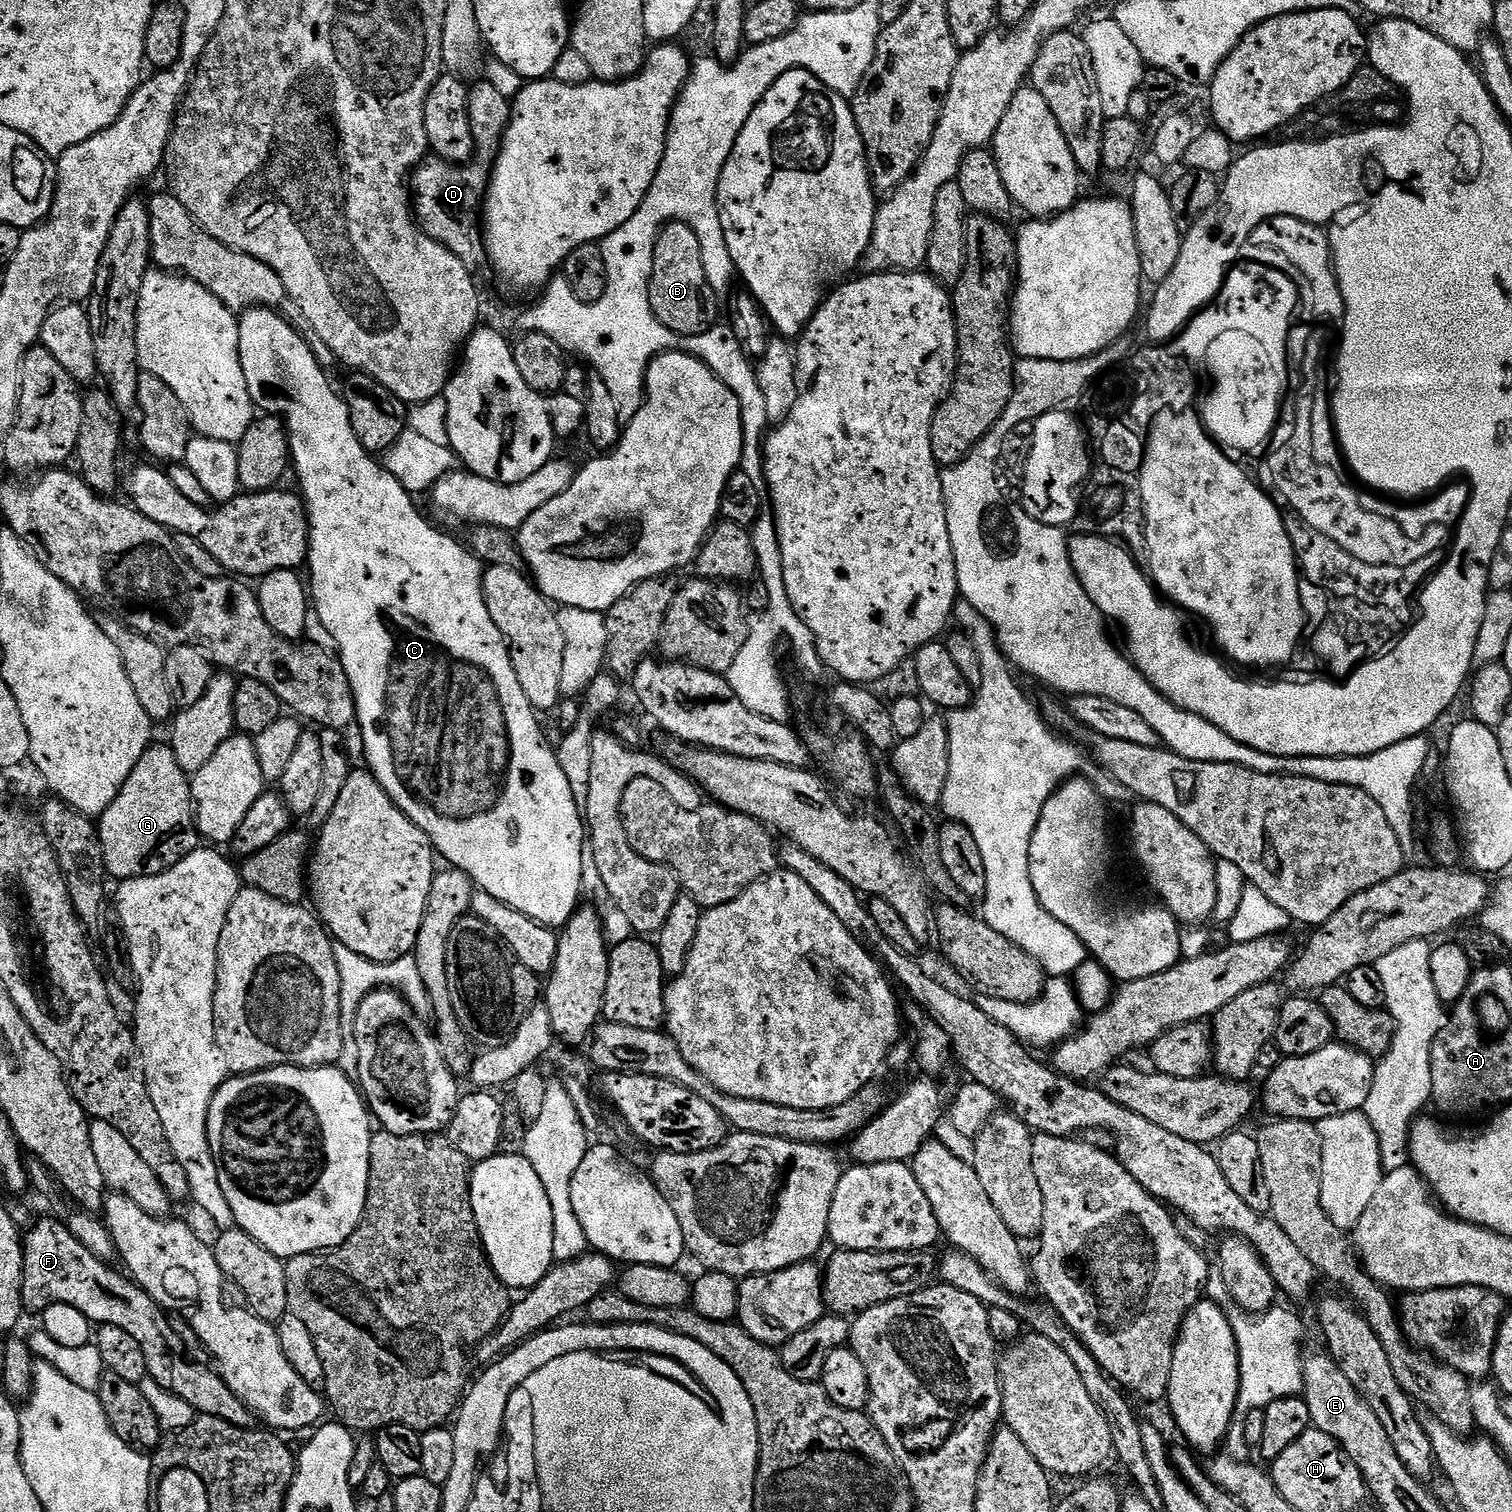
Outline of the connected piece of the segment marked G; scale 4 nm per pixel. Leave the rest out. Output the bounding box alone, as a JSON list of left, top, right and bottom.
[98,743,201,882]

